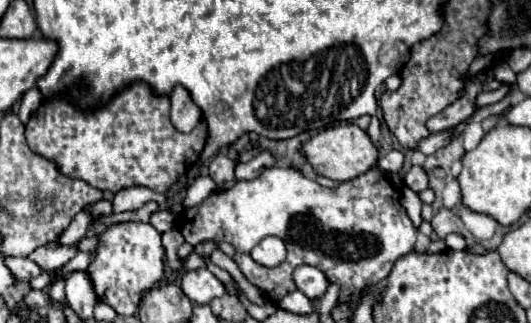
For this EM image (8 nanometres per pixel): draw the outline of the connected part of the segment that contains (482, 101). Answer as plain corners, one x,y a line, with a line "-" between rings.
502,83
501,87
495,91
483,91
476,98
475,106
483,108
501,101
501,99
507,95
509,89
510,88
506,88
505,83

